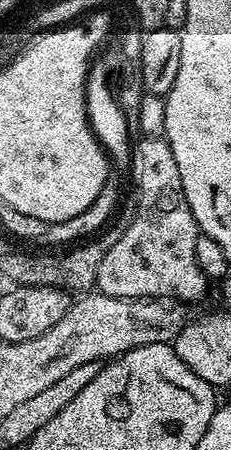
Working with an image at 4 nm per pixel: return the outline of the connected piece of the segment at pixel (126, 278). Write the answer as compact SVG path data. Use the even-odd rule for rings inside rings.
M181 198L181 212L133 212L131 220L131 223L123 226L121 240L117 240L117 244L105 252L105 260L101 260L95 281L98 293L114 298L166 298L180 304L205 297L209 279L205 272L201 272L201 264L197 264L200 232L197 220L193 220L189 200Z

